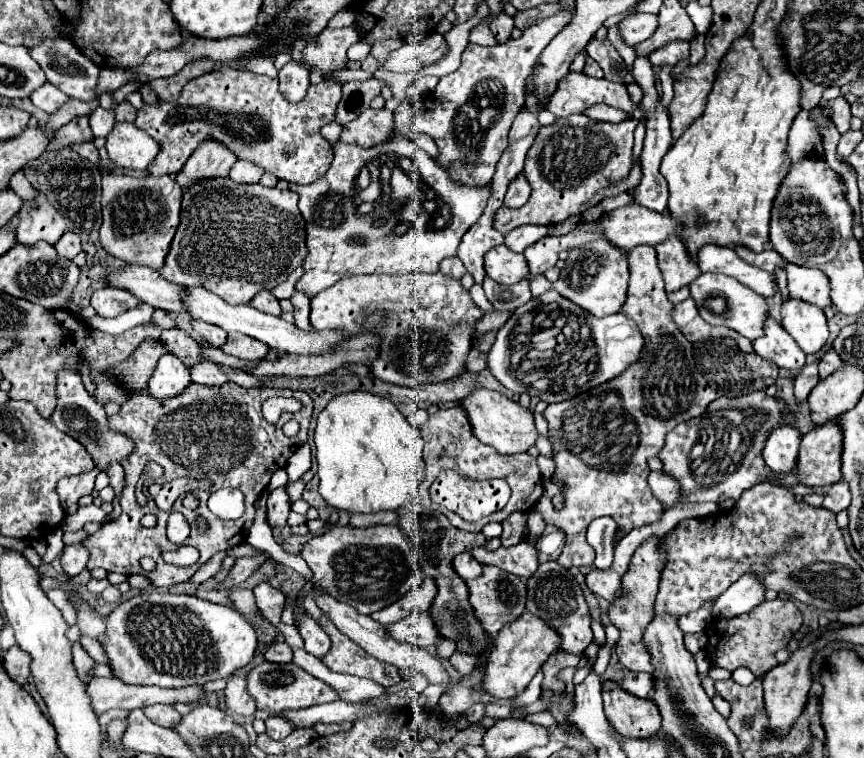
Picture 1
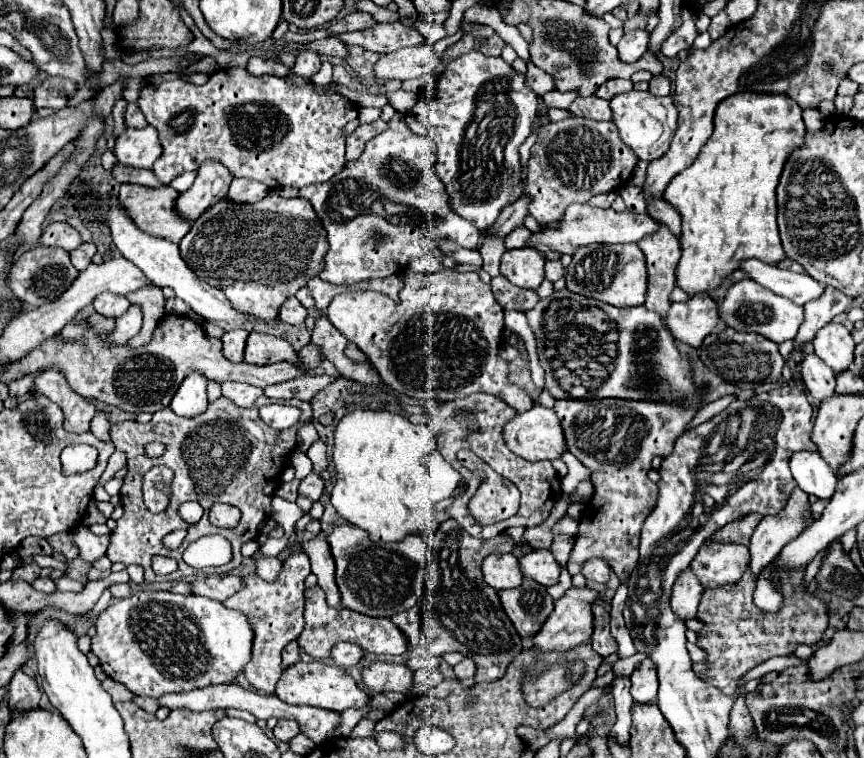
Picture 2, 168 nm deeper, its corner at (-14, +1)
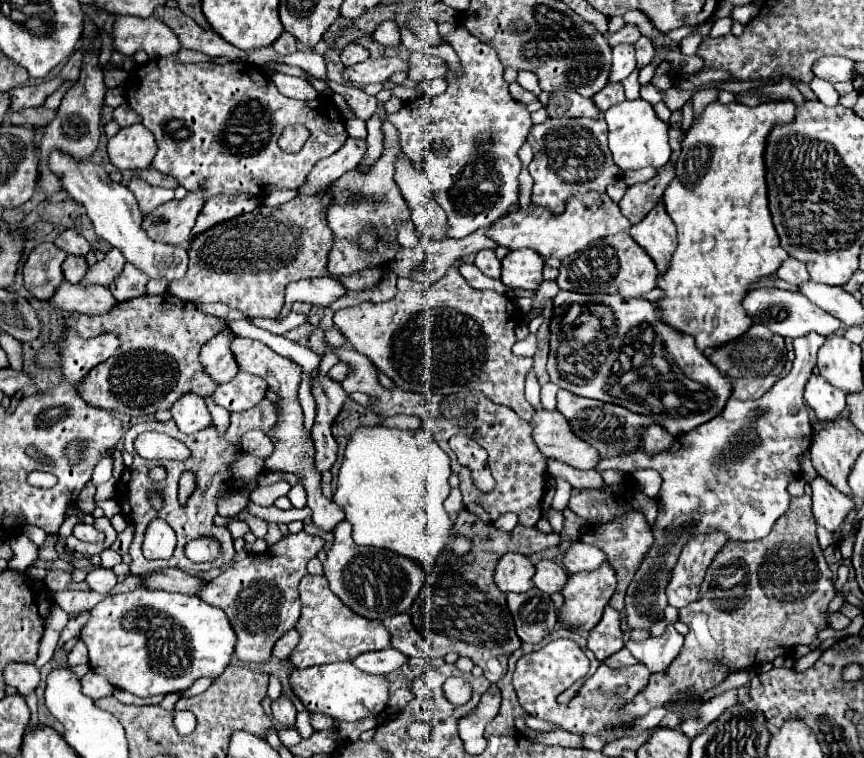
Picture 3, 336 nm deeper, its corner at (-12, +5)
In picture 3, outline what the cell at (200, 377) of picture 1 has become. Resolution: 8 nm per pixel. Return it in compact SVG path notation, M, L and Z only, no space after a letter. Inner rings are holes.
M238 372L236 378L220 384L212 396L228 412L240 412L256 406L266 396L266 390L268 386L260 376Z

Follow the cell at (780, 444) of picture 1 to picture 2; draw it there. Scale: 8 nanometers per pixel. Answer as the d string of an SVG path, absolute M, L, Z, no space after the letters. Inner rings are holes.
M796 452L790 458L790 470L794 480L798 482L798 486L806 492L806 494L814 494L816 498L828 500L834 490L836 490L836 482L838 476L834 474L834 470L820 458L818 452Z

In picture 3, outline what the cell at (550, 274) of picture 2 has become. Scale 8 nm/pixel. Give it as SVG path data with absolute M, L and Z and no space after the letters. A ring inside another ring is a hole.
M544 280L544 282L540 284L540 288L536 290L536 302L532 304L532 312L544 306L542 300L546 300L546 298L554 298L554 296L558 294L558 290L560 290L560 288L558 288L556 280Z

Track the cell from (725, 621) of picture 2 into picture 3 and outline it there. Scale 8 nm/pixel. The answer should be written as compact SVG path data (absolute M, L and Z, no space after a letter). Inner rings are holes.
M802 494L792 498L790 508L776 520L770 534L756 542L726 542L714 556L712 566L706 570L706 578L700 586L698 600L692 606L680 610L680 622L690 626L684 650L666 668L666 672L656 672L650 676L646 688L642 688L630 702L618 708L624 716L646 716L652 708L660 708L668 702L672 690L680 686L696 686L696 690L710 690L724 682L732 672L760 666L762 662L772 662L778 656L786 656L798 644L814 644L818 632L826 628L826 612L830 600L836 596L834 584L830 580L832 572L824 562L822 548L816 538L816 520L812 514L810 496ZM732 582L748 582L744 588L732 588Z

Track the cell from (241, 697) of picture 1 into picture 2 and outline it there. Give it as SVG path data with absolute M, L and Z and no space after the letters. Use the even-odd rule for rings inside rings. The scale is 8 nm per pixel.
M292 552L284 562L278 578L274 582L266 582L258 578L258 574L250 574L242 578L242 588L226 598L226 608L238 610L246 614L252 630L254 630L254 642L252 642L252 658L244 666L244 674L248 682L262 690L262 692L274 692L274 686L282 674L282 650L288 642L296 640L302 634L304 628L304 580L310 574L310 560L306 552Z

